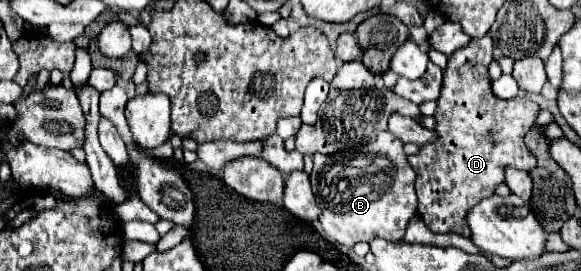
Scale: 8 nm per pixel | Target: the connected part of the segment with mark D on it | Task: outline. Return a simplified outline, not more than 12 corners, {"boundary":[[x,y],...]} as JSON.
{"boundary":[[488,33],[450,55],[440,141],[408,157],[418,215],[464,225],[504,167],[530,171],[538,105],[496,101]]}

